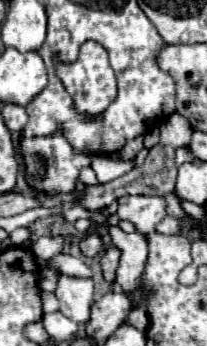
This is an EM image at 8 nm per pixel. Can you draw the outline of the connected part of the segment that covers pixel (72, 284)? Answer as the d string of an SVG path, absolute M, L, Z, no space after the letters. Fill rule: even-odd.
M58 275L54 295L60 301L60 313L74 323L86 323L90 317L90 303L94 293L94 281L90 277L68 277Z

